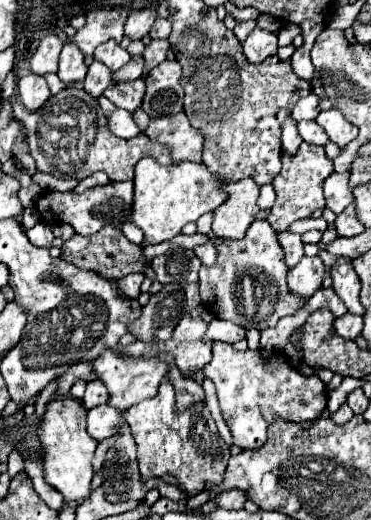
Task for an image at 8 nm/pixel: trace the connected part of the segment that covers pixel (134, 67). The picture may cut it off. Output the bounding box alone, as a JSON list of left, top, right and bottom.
[112,55,144,83]

